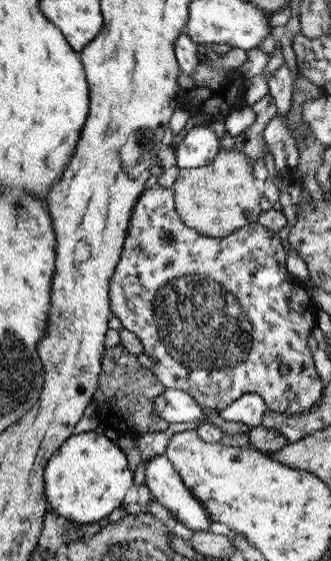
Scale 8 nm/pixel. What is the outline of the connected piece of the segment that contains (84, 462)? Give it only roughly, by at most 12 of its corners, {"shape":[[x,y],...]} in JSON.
{"shape":[[98,430],[47,461],[47,508],[71,523],[107,518],[133,474]]}

